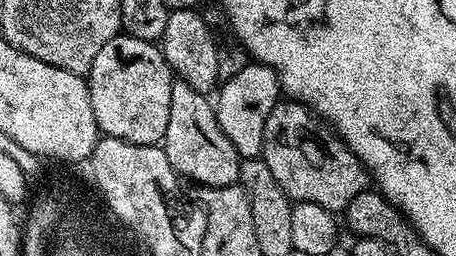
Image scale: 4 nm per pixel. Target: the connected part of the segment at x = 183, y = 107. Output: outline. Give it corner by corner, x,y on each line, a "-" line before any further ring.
174,79
171,90
171,118
167,118
167,134
163,141
167,162
171,162
178,177
194,180
192,183
207,188
222,188
239,181
242,157
237,155
231,138
223,134
217,121
214,101
187,82

